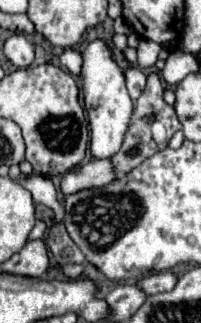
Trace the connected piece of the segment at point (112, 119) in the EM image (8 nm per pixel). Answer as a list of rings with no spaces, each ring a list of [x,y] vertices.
[[[96,38],[88,42],[82,52],[82,58],[84,58],[84,64],[82,64],[80,76],[82,76],[84,104],[86,104],[88,122],[90,122],[90,150],[92,150],[92,156],[96,158],[110,158],[122,146],[122,138],[128,128],[134,102],[128,96],[124,72],[116,64],[112,56],[112,48],[106,44],[106,40]]]

